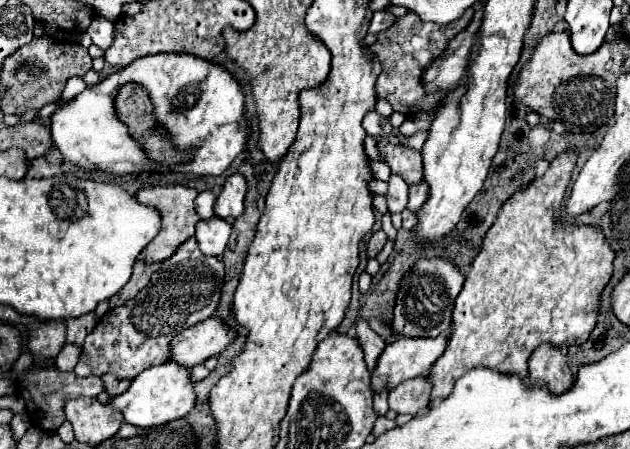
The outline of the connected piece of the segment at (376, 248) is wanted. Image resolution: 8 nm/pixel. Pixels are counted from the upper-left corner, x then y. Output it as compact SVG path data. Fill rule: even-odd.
M383 230L375 232L375 234L371 236L369 244L367 244L367 256L369 256L369 258L375 258L375 256L377 256L377 254L383 250L385 242L387 242L387 234L385 234Z

